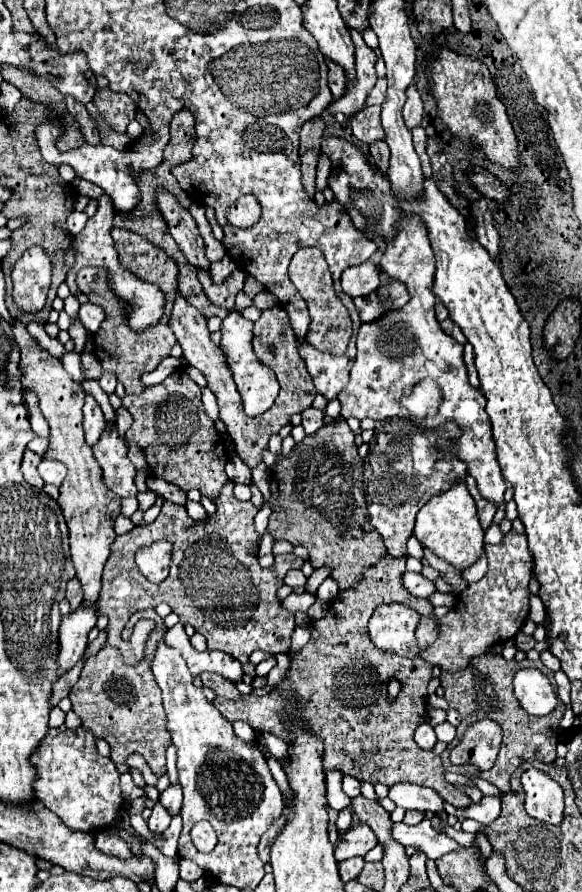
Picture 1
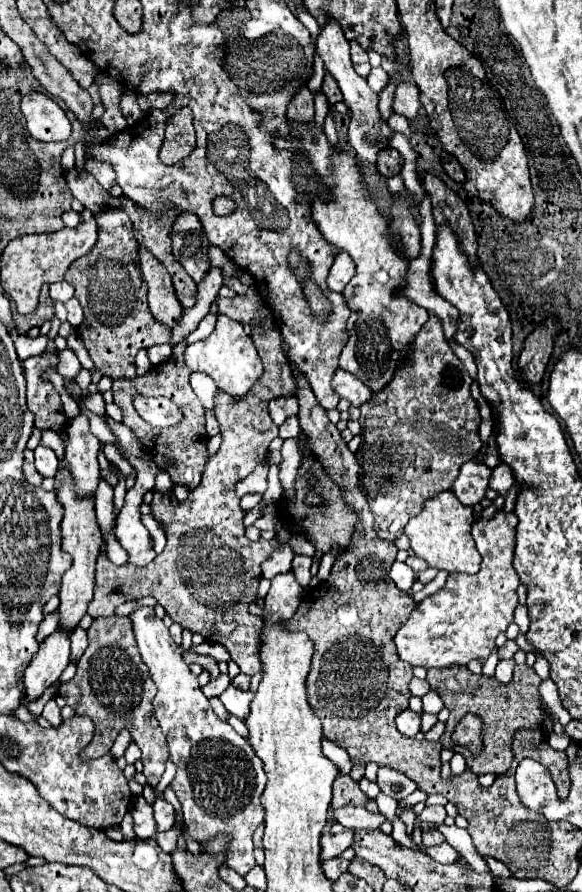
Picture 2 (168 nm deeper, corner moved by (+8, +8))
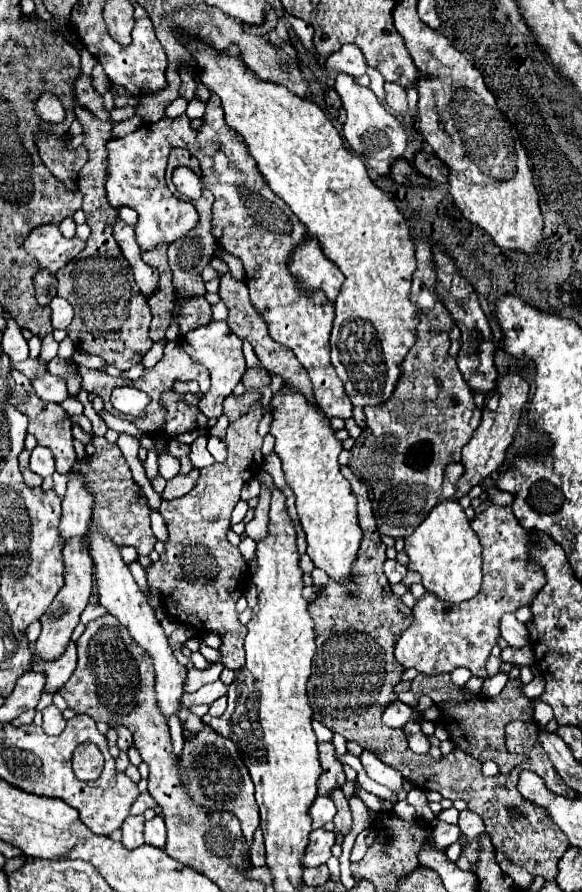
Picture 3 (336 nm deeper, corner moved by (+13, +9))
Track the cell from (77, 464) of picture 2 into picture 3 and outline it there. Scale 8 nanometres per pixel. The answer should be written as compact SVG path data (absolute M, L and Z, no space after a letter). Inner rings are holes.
M68 473L68 491L62 501L62 519L58 525L58 533L64 541L86 533L92 517L92 505L94 497L86 491L84 481L80 481L78 473Z

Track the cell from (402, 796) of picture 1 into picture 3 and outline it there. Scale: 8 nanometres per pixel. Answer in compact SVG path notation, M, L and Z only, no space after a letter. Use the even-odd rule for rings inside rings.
M362 751L360 761L362 761L362 767L370 779L374 779L376 783L380 783L380 785L384 785L396 793L402 789L402 775L398 771L394 771L392 767L384 765L374 753Z

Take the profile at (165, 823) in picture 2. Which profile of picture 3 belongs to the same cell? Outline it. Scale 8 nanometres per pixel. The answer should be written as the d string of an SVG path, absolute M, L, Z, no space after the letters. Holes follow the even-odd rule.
M156 815L150 821L146 821L144 839L146 839L148 845L160 847L160 849L166 845L166 825L164 825L164 819L160 815Z

